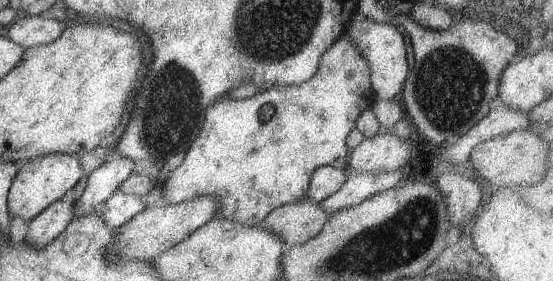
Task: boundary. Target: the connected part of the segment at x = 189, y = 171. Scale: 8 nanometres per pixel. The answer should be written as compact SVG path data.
M344 30L320 56L317 71L302 84L275 84L252 97L236 100L225 95L209 104L198 136L190 143L180 165L165 178L160 203L176 204L197 196L212 195L219 203L214 219L218 217L248 227L258 226L273 208L306 198L306 186L316 168L328 165L347 170L350 148L346 147L344 138L355 127L356 117L373 99L367 62Z

